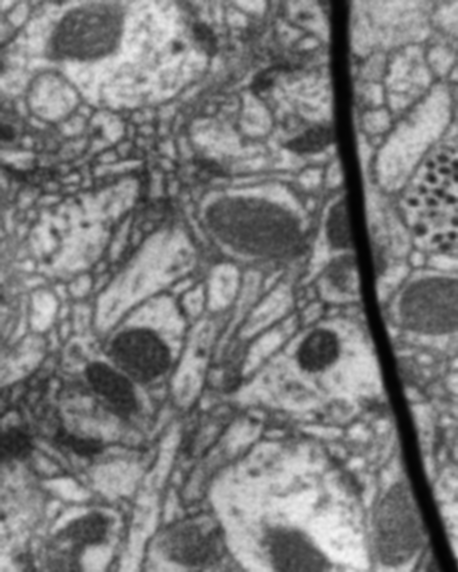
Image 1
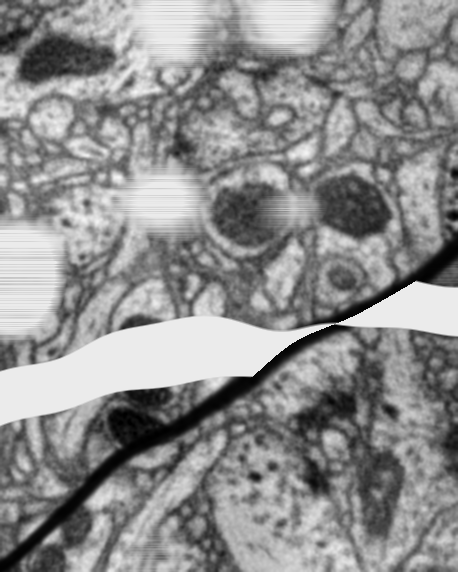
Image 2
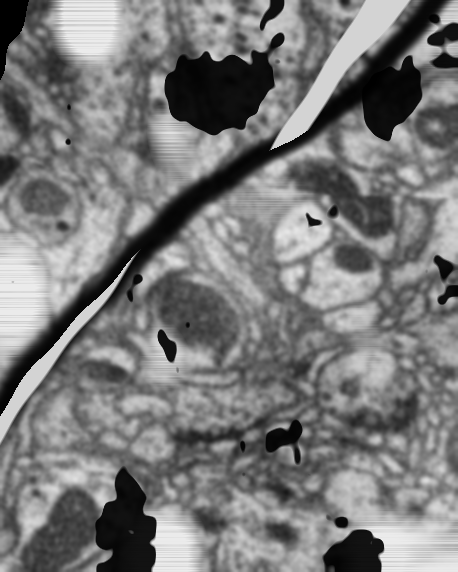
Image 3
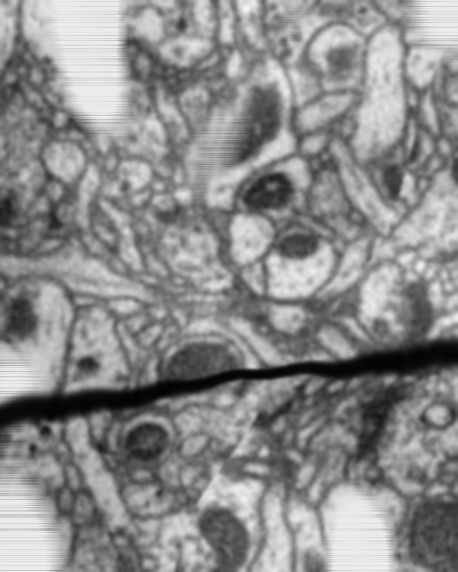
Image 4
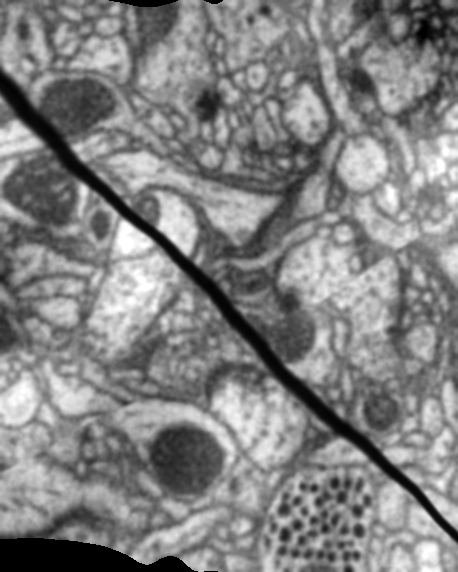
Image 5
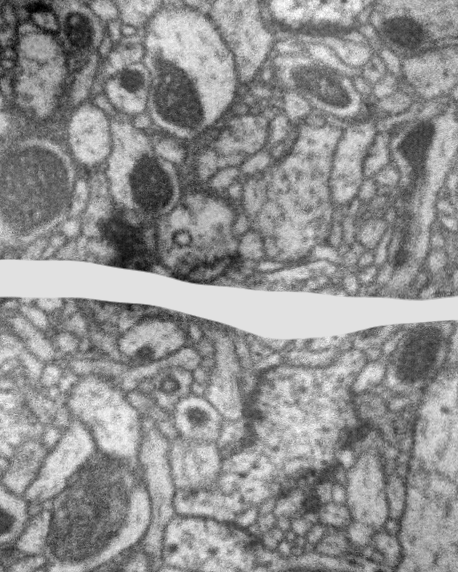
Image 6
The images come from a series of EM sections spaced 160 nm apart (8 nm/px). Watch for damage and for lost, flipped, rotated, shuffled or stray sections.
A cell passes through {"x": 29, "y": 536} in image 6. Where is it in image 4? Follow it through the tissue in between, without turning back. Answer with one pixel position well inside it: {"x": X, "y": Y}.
{"x": 337, "y": 51}

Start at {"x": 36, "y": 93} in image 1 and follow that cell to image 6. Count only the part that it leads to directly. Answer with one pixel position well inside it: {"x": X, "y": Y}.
{"x": 88, "y": 132}

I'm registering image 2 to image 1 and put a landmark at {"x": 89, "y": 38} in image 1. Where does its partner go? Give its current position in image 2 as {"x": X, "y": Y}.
{"x": 81, "y": 40}

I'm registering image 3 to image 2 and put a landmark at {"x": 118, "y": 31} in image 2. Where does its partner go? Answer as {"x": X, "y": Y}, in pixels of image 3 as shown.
{"x": 251, "y": 551}

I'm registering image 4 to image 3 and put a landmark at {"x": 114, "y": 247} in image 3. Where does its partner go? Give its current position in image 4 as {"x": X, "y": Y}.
{"x": 68, "y": 361}

